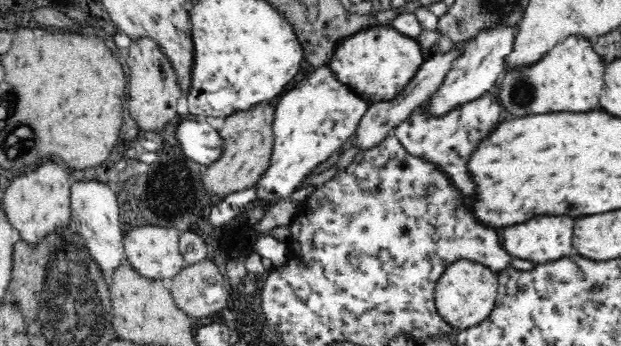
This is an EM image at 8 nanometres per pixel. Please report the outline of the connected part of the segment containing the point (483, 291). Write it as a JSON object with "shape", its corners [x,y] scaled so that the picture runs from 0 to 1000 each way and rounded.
{"shape":[[[757,749],[723,760],[699,835],[699,873],[713,925],[731,948],[747,954],[784,922],[800,864],[800,798],[791,775]]]}

